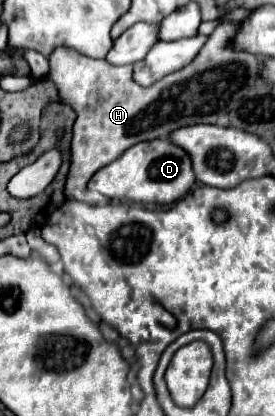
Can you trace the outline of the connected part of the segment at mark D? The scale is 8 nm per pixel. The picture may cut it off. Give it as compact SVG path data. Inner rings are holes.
M155 139L151 143L137 143L129 147L119 159L111 161L87 183L91 191L99 191L109 199L129 199L133 203L157 203L169 205L183 197L195 181L189 155L167 139Z

